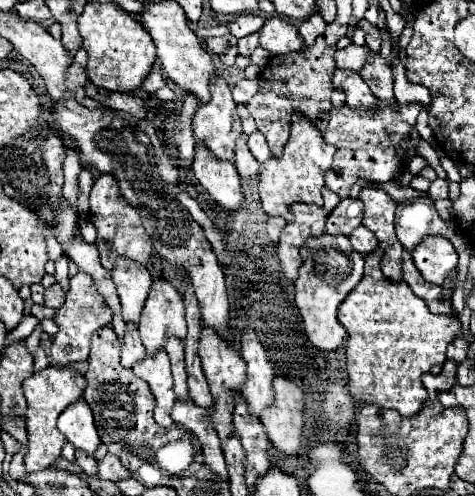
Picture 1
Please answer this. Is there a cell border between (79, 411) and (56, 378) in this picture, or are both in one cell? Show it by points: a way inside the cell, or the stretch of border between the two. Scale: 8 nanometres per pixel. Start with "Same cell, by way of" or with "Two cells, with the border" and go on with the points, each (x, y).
Two cells, with the border (67, 441), (64, 434), (57, 427), (58, 416), (70, 404), (77, 402), (83, 397)

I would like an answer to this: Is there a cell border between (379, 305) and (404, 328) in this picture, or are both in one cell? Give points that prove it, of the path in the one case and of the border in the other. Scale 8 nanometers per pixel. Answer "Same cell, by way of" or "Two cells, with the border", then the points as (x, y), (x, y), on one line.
Same cell, by way of (393, 309), (408, 320)

